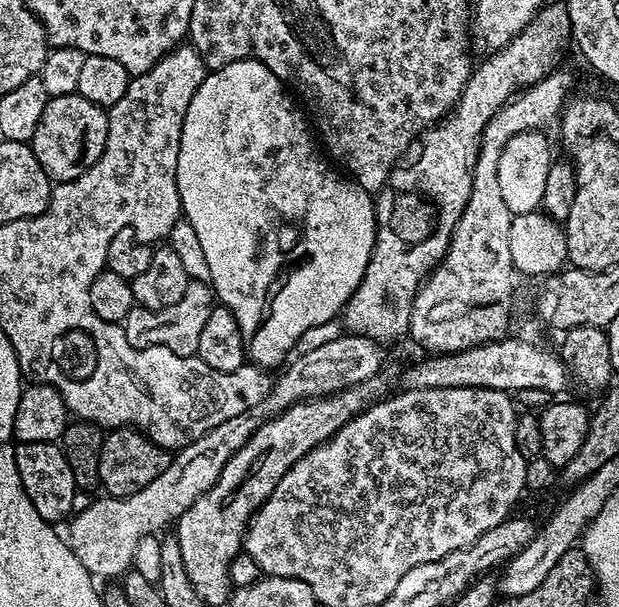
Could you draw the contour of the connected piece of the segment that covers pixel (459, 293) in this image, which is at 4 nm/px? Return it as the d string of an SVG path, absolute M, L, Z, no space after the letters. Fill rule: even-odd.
M557 68L552 73L547 74L541 82L535 82L526 90L521 90L516 97L512 98L504 105L502 109L496 113L490 120L490 124L486 124L484 135L480 141L480 151L476 157L476 167L472 173L472 191L470 192L468 203L459 211L460 222L456 225L456 231L452 233L452 239L448 245L448 251L445 252L443 260L436 265L436 269L425 277L417 295L416 301L412 303L412 321L410 323L410 338L413 338L420 346L425 346L428 352L437 352L439 354L458 354L461 350L468 350L472 346L480 346L484 342L497 342L499 338L505 337L509 333L508 321L512 318L512 278L514 279L514 271L512 261L510 260L510 224L512 223L513 207L507 206L502 200L501 187L498 185L498 160L499 154L502 152L511 137L518 136L524 130L537 130L544 128L547 122L555 123L561 117L562 111L566 105L566 99L569 97L568 88L572 84L572 74L565 68ZM428 298L440 298L437 302L432 302L428 306Z

